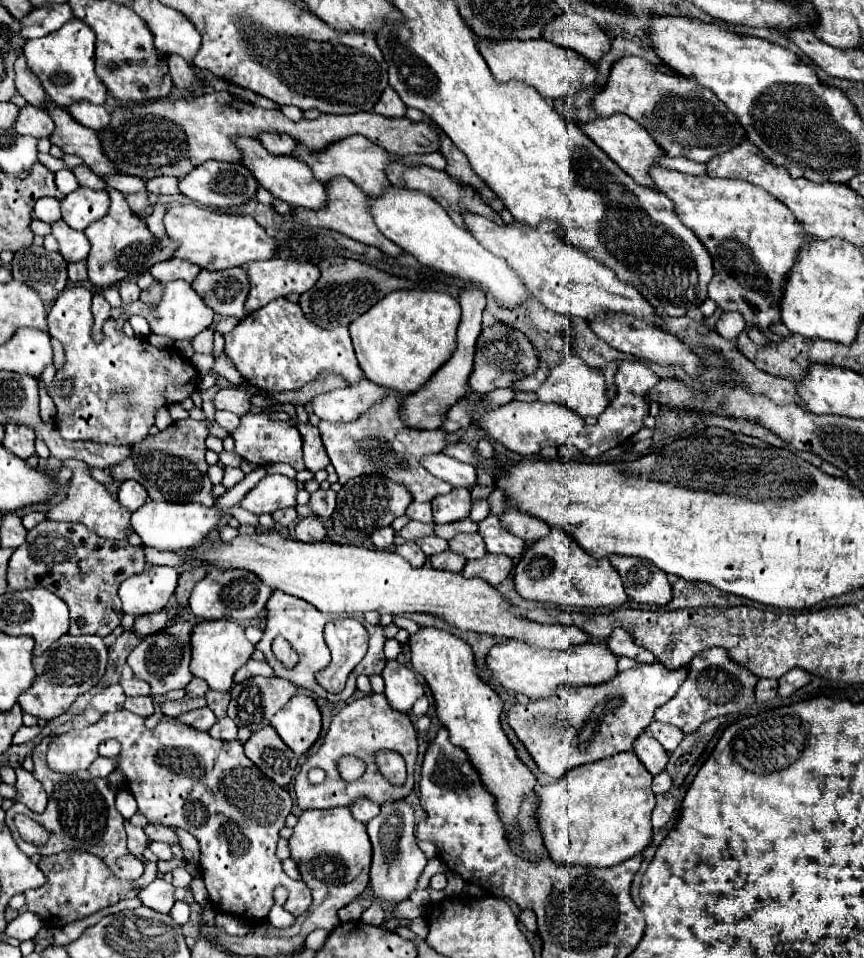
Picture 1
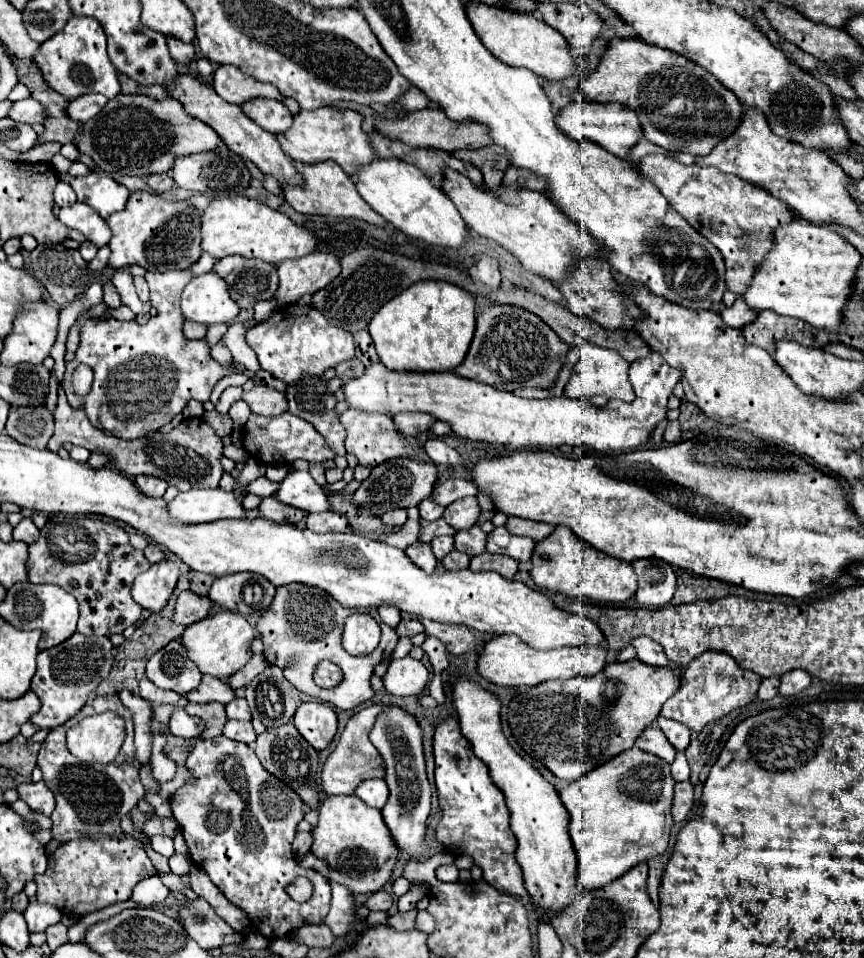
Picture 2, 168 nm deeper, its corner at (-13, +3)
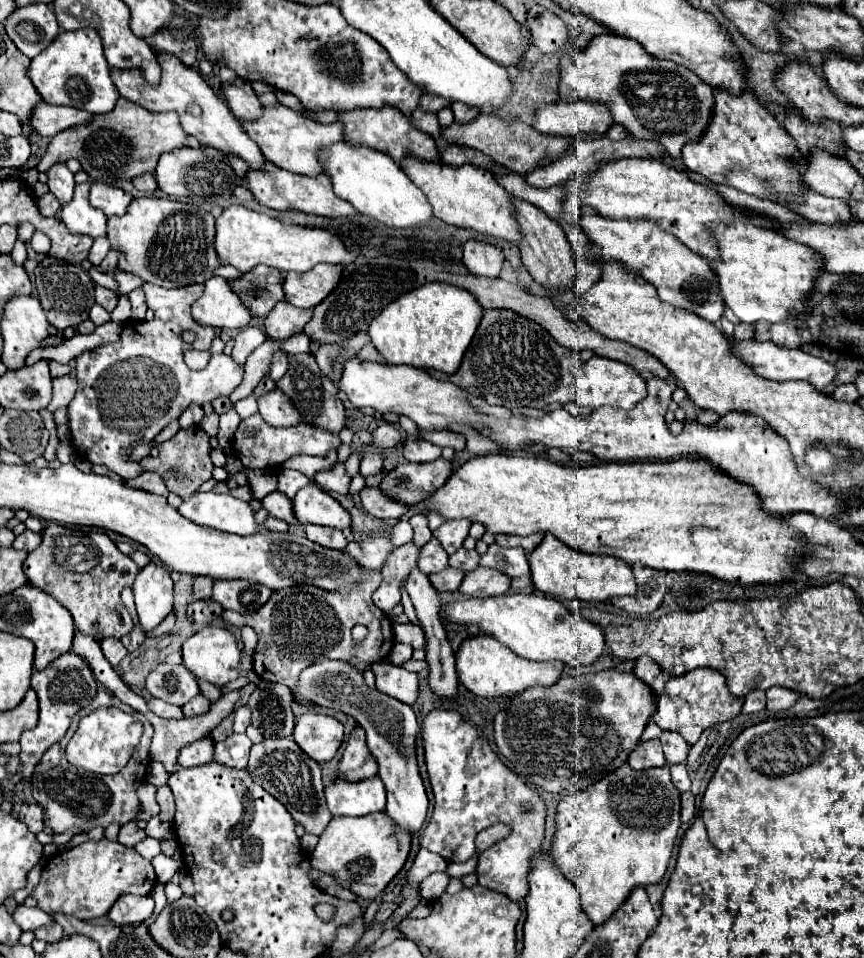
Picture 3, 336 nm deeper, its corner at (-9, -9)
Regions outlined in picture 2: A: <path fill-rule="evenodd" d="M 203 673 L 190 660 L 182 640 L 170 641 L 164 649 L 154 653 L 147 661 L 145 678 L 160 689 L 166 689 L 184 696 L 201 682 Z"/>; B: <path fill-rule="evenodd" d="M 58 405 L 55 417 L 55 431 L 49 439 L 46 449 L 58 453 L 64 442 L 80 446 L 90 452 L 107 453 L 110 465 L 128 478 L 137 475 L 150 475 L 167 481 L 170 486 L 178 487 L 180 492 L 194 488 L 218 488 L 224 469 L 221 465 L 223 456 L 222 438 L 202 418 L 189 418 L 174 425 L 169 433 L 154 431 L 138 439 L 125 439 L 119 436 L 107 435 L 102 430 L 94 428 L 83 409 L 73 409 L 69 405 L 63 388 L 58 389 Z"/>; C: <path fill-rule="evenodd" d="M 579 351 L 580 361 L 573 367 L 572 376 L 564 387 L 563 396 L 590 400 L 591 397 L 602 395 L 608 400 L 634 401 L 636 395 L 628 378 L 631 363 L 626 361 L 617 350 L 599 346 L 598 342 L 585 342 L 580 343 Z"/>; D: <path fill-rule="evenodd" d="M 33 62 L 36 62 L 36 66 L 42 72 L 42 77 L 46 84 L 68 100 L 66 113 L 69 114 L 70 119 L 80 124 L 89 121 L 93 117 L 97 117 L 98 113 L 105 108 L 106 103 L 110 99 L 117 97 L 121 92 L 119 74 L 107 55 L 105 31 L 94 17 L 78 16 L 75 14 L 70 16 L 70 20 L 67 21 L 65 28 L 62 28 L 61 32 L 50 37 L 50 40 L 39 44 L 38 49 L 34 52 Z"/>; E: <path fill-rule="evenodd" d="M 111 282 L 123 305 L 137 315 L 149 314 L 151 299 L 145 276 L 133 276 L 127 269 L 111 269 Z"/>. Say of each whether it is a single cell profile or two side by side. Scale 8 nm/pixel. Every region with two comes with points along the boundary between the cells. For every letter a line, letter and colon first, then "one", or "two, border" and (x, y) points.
A: one
B: one
C: one
D: two, border (109, 99), (101, 94), (90, 92), (68, 100)
E: two, border (133, 276), (132, 282), (135, 293), (143, 302), (150, 302)

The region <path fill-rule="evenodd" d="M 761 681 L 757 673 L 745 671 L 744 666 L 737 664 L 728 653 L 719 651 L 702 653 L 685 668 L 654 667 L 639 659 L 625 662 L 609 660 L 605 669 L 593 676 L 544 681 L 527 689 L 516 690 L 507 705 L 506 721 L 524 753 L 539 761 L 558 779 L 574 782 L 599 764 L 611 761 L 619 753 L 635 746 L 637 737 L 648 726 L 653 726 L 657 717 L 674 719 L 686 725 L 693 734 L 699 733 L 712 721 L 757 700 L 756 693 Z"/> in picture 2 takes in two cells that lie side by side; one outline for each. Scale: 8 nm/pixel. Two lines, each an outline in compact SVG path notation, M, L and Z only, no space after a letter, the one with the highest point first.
M709 650L683 668L679 688L666 700L660 716L686 725L693 734L699 733L712 721L757 700L756 693L761 681L762 678L757 673L745 671L744 666L737 664L728 653Z
M630 659L630 661L617 662L609 660L605 669L602 672L596 673L593 676L576 676L566 680L551 680L544 681L536 686L527 689L518 689L515 691L514 697L512 697L510 703L508 703L506 712L506 721L510 725L510 729L514 739L516 739L518 745L524 750L524 753L528 753L532 759L539 761L546 769L549 769L555 777L558 779L564 779L564 781L576 781L582 775L593 771L599 764L604 764L607 761L614 759L619 753L625 752L635 746L637 737L641 735L642 731L646 730L648 726L653 726L656 723L657 717L660 716L660 711L666 700L672 697L679 688L680 677L682 676L683 668L670 667L654 667L646 663L642 663L639 659Z

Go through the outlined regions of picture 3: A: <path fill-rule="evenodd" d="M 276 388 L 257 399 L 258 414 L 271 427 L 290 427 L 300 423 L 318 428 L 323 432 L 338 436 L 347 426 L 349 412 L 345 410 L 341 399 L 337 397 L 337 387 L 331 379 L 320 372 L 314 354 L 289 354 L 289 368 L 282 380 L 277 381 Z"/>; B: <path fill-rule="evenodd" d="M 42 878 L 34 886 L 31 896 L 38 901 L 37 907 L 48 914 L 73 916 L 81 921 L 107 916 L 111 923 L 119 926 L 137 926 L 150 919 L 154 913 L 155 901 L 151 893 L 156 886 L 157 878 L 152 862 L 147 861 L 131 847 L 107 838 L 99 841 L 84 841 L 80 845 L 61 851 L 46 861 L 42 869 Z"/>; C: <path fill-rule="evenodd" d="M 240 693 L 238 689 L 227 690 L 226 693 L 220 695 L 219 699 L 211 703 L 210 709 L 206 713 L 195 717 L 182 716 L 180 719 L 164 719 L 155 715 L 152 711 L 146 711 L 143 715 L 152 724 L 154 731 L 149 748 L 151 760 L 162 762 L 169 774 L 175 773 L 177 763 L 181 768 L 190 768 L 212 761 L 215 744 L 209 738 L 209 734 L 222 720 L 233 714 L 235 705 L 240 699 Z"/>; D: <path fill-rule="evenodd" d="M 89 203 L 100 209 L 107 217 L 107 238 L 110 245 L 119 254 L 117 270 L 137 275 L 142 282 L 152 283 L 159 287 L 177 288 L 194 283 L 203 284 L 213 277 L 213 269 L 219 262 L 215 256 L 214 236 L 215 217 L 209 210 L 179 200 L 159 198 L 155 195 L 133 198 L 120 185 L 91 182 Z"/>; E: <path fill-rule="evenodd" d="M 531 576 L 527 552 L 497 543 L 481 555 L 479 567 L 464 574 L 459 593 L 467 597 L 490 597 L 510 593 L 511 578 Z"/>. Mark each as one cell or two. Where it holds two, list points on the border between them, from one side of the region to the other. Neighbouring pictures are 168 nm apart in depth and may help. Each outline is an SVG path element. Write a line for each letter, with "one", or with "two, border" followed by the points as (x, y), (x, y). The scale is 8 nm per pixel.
A: two, border (276, 388), (296, 409), (303, 422)
B: two, border (150, 894), (122, 894), (111, 905), (106, 913), (107, 915)
C: two, border (208, 736), (204, 735), (184, 745), (177, 753), (177, 762)
D: two, border (133, 198), (122, 214), (107, 218)
E: two, border (479, 566), (489, 566), (500, 570), (510, 578)

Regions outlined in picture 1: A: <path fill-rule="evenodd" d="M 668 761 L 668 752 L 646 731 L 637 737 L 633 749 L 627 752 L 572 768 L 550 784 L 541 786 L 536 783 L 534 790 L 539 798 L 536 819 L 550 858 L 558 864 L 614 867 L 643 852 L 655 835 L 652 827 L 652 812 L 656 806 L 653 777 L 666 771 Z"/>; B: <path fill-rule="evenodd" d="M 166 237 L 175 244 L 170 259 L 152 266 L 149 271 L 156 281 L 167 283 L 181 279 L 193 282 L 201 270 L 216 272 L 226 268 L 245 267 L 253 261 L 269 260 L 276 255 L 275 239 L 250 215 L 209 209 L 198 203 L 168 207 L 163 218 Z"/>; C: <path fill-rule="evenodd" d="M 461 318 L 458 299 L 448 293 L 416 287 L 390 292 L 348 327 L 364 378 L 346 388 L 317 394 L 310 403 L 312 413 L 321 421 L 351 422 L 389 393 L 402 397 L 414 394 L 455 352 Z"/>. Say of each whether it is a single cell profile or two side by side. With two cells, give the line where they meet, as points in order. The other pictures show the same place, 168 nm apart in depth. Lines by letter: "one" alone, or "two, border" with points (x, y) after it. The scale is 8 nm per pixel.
A: two, border (631, 749), (642, 765), (653, 776)
B: two, border (172, 257), (194, 263), (201, 269)
C: two, border (364, 378), (366, 377), (385, 387), (390, 392)

